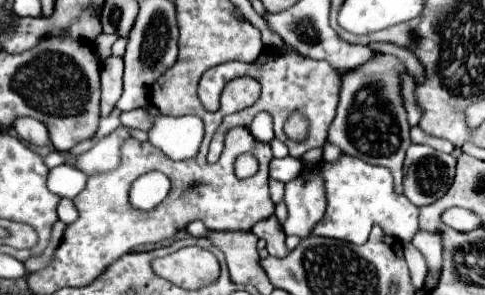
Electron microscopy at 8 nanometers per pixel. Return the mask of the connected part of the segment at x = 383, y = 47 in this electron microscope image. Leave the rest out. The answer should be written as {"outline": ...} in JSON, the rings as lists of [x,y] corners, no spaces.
{"outline":[[[372,43],[370,47],[375,52],[395,55],[401,59],[401,61],[405,63],[407,73],[413,77],[417,83],[421,83],[425,80],[423,66],[409,48],[391,43]]]}

